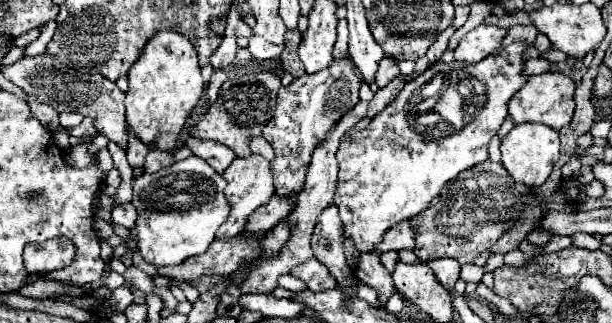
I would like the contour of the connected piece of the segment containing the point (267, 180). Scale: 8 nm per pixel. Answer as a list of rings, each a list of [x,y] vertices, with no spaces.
[[[250,155],[246,159],[234,159],[230,163],[230,167],[224,171],[222,175],[228,185],[224,189],[224,195],[228,197],[228,203],[232,205],[232,213],[228,217],[228,221],[220,227],[220,233],[216,233],[216,239],[220,241],[228,241],[236,235],[240,235],[244,231],[244,225],[246,225],[246,219],[248,215],[258,209],[260,205],[266,205],[270,201],[270,197],[274,195],[274,185],[272,185],[272,171],[270,171],[270,161],[266,161],[264,157],[260,155]]]

